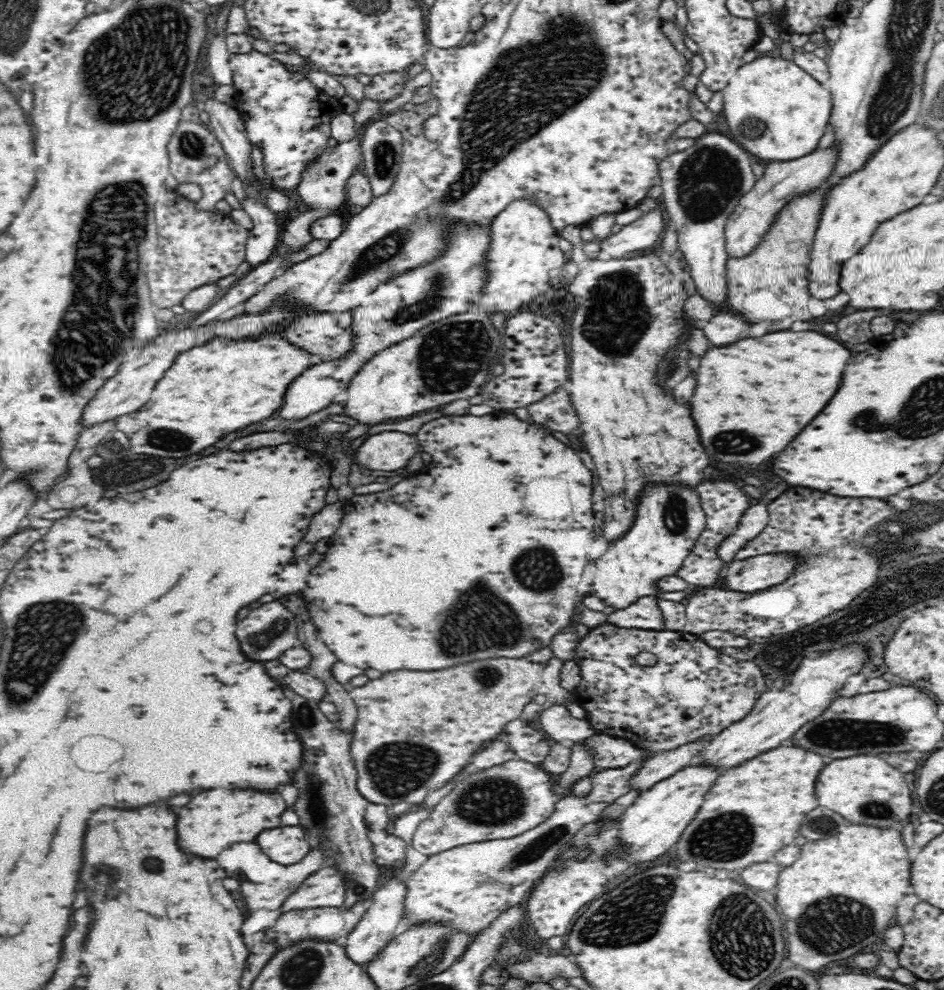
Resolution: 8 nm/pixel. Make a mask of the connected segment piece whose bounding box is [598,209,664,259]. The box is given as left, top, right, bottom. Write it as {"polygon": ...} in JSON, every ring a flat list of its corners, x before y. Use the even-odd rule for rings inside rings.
{"polygon":[[660,209,642,214,632,224,624,225,618,233,598,240,598,258,620,258,634,255,638,250,653,249,664,230,664,218]]}

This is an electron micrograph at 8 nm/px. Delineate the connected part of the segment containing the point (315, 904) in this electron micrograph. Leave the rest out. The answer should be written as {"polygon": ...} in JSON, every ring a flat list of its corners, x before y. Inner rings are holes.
{"polygon":[[324,866,299,884,281,906,281,912,313,908,340,908,345,901,346,881,337,866]]}

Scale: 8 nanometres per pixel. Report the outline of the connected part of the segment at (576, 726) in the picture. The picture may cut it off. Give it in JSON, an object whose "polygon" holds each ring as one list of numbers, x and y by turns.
{"polygon":[[554,703,539,713,539,723,542,730,555,742,571,739,579,742,593,737,597,732,587,720,581,721,570,715,568,703]]}

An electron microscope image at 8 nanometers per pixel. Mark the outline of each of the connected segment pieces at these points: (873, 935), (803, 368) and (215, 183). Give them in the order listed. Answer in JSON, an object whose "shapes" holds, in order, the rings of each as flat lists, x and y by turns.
{"shapes":[[[850,824,826,840,808,840,792,866,779,872,776,906,784,916,788,958,805,970,850,958,882,940,898,902,910,892,908,854,900,832]],[[784,330,784,332,772,332,772,334,766,334,762,338,744,338,744,340,738,340,730,346,714,346,710,348,702,358,700,358,700,368,696,370,696,390,694,390,694,396,690,398,690,408,692,408,692,416,694,416,694,422,696,422,696,428,700,432,700,440,706,448,706,452,710,456,716,456,716,462,728,462,728,464,734,464,734,462,748,462,748,464,762,464,770,458,774,458,778,452,782,452,792,440,796,434,800,434,800,430,804,430,804,426,810,424,812,418,818,416,818,412,830,402,830,398,836,394,836,390,840,388,840,382,842,382,842,374,844,374,844,368,848,366,848,360,850,360,850,352,838,344,836,340,828,338,828,336,822,336,818,332,790,332,790,330]],[[181,121,168,143,169,170,178,184,196,184,202,189,202,198,195,202,196,209,212,210,222,200,234,179,222,143,209,126,201,123]]]}

